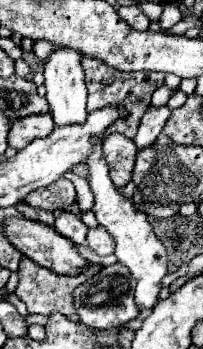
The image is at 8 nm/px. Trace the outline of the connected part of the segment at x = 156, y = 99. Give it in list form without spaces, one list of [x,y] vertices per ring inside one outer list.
[[[160,86],[154,94],[152,94],[152,106],[164,106],[168,100],[170,100],[170,96],[176,92],[178,88],[168,88],[168,86]]]

